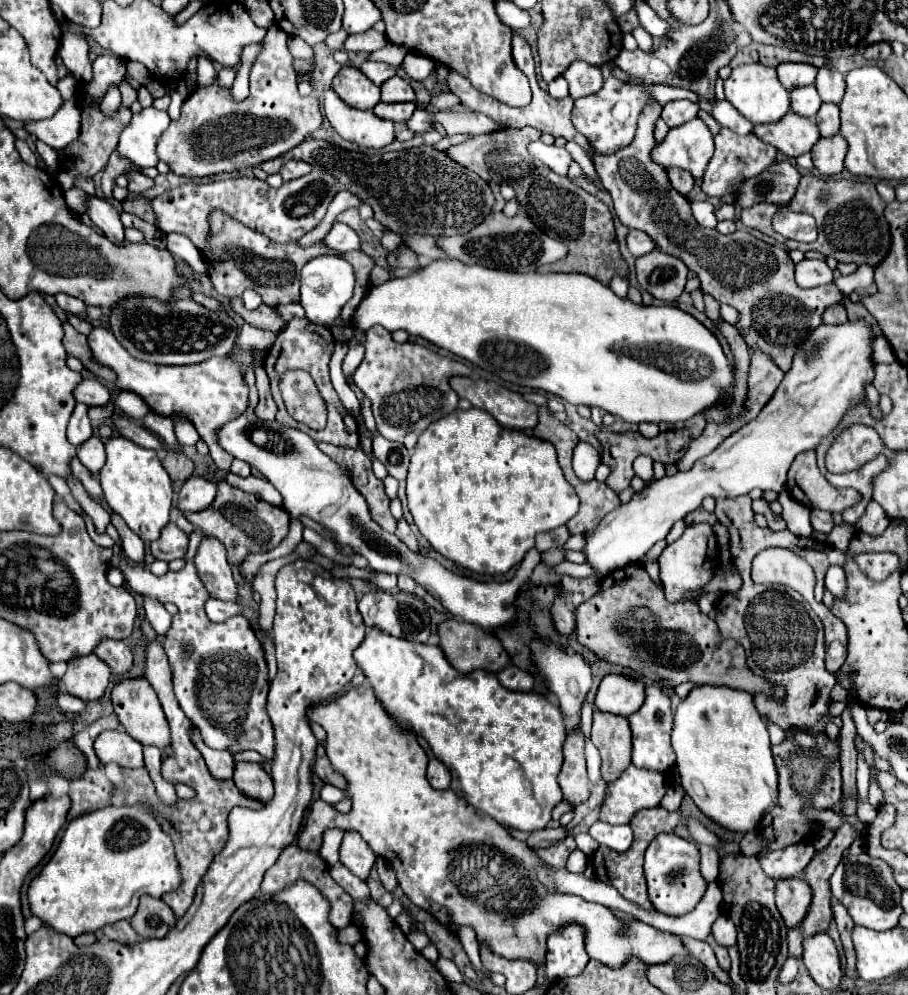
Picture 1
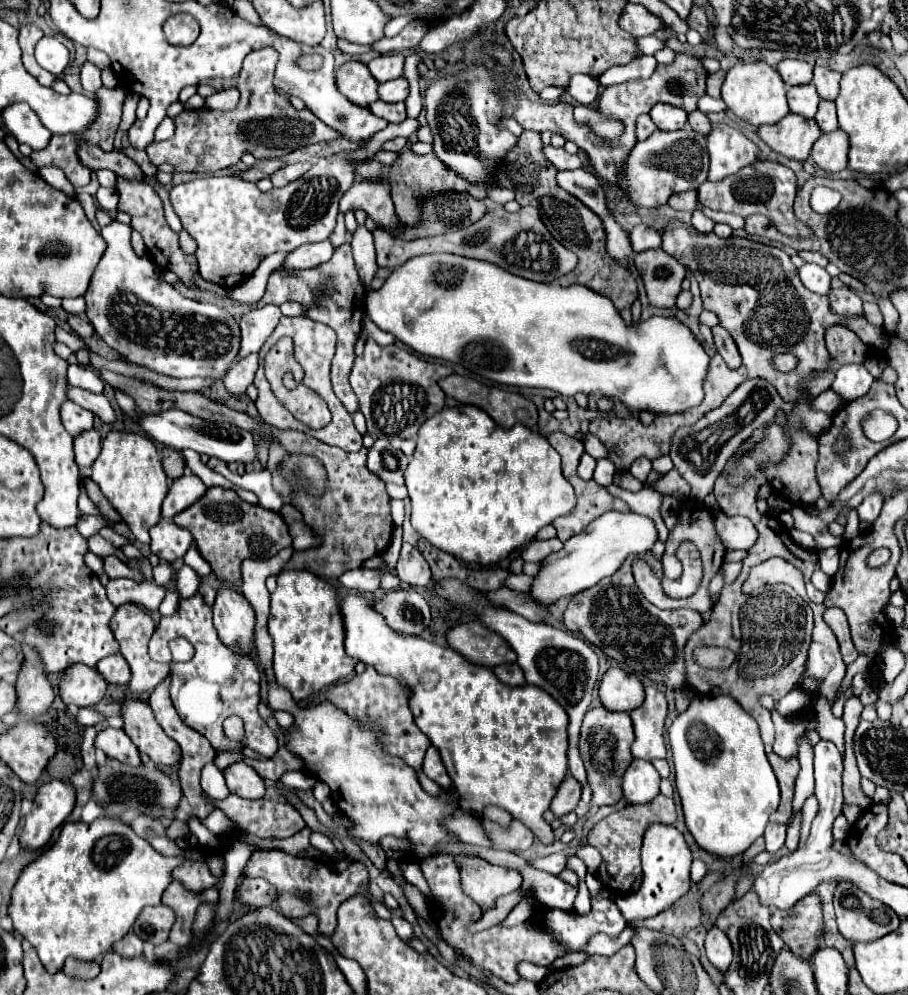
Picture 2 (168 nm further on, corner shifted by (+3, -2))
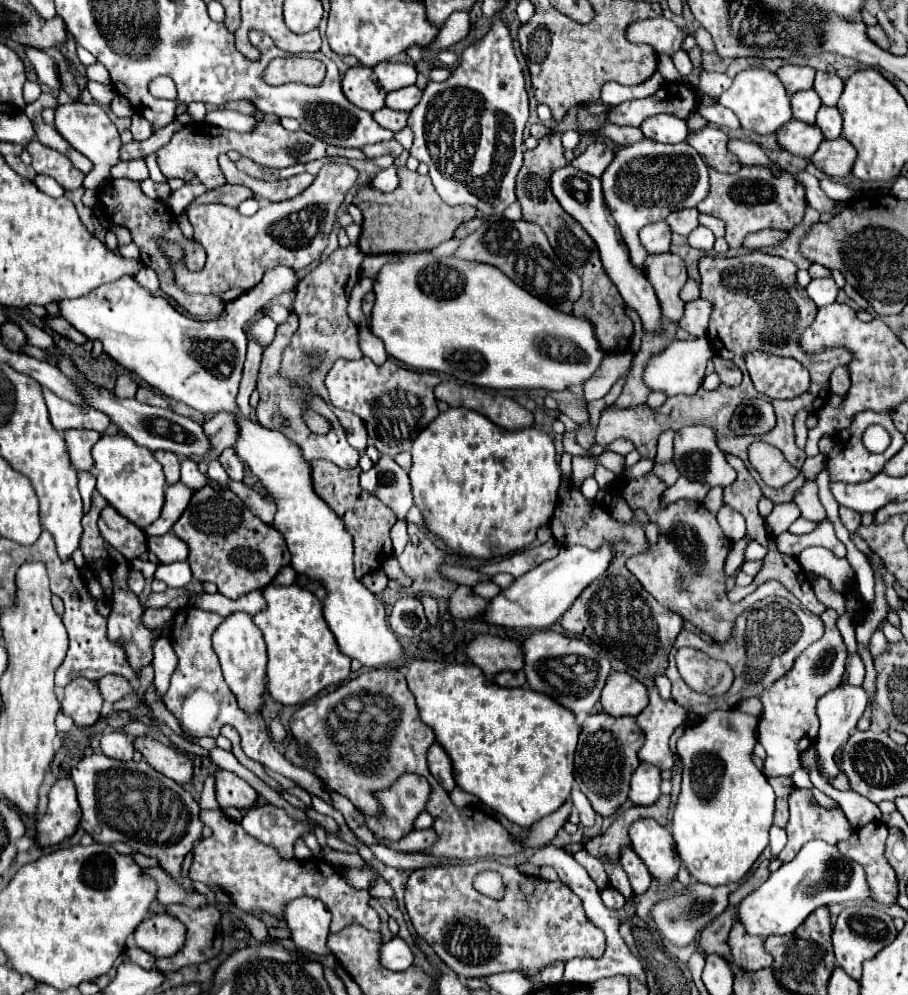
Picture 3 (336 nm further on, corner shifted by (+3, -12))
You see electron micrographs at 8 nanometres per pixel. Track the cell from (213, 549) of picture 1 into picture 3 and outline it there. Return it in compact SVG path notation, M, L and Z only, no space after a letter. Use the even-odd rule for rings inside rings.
M245 612L231 614L213 634L213 648L219 656L223 678L231 692L237 698L239 708L255 716L263 710L263 694L265 694L265 666L267 666L267 646L261 636L261 630L253 624L251 616Z

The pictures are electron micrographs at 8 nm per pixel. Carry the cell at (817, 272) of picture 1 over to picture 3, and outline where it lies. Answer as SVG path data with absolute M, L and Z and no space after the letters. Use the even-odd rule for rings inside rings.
M829 276L829 278L811 280L811 284L807 286L807 292L809 292L811 300L813 300L817 306L827 306L827 304L833 304L833 302L835 302L839 288L837 288L835 280Z

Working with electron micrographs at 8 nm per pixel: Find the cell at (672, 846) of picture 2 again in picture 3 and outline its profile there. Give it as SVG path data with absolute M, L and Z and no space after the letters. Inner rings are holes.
M637 820L637 824L629 828L629 838L633 844L631 848L649 868L653 878L661 884L669 884L677 876L681 862L671 832L665 826L659 826L655 820Z

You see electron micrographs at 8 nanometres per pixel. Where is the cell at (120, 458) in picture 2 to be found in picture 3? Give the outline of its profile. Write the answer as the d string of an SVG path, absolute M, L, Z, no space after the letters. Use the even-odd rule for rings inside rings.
M105 434L93 446L93 460L97 474L97 490L121 516L137 524L141 530L145 530L151 522L159 518L165 496L165 476L161 464L147 448L133 444L133 440L129 440L129 436L125 434Z

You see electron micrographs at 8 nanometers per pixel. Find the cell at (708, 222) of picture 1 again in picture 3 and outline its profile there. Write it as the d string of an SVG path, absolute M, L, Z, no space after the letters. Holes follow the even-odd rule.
M699 226L695 228L689 236L687 236L687 242L691 248L697 248L697 250L703 250L703 252L709 252L713 250L713 242L715 242L715 236L709 228L705 226Z

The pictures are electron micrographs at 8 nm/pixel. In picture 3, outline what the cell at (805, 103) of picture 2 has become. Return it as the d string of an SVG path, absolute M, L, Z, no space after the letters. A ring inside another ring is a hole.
M803 90L791 96L791 108L793 108L793 118L803 120L807 124L815 124L815 114L821 106L821 98L813 90Z

